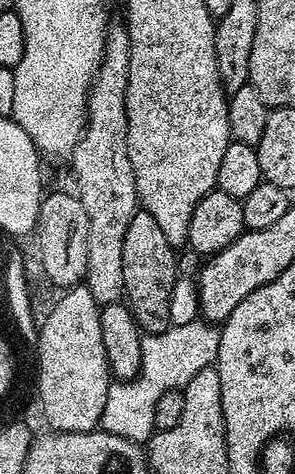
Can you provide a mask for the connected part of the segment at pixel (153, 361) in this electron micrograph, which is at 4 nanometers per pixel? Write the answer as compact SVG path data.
M197 319L185 325L172 325L164 333L141 336L142 357L140 372L131 379L120 379L112 383L106 395L105 410L100 425L103 432L122 435L137 443L147 442L156 429L154 407L167 389L183 390L184 386L198 375L198 371L209 368L218 355L220 329L215 324Z

